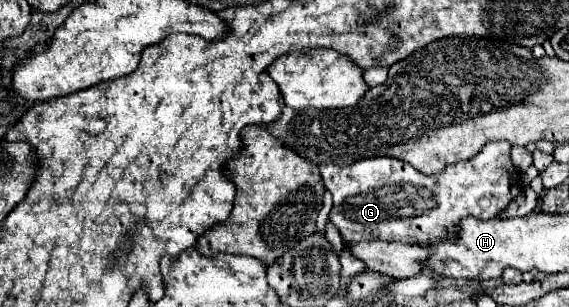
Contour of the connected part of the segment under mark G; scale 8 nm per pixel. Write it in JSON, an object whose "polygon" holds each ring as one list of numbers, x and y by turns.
{"polygon":[[505,141,487,143,475,157,449,165,443,169,443,173,435,175,423,175,413,165,407,165,393,157,369,157,355,161,355,165,321,165,319,169,325,187,333,193,333,209,329,213,329,219,339,229,341,237,349,243,369,239,401,241,409,245,435,245,441,241,455,241,461,219,477,217,487,221,505,209,523,189,519,171,511,163,511,145]]}

